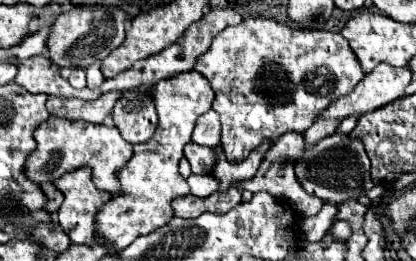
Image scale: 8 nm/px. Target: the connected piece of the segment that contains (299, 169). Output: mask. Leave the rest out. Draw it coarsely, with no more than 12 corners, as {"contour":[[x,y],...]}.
{"contour":[[335,132],[295,164],[307,194],[331,204],[375,186],[361,140]]}

